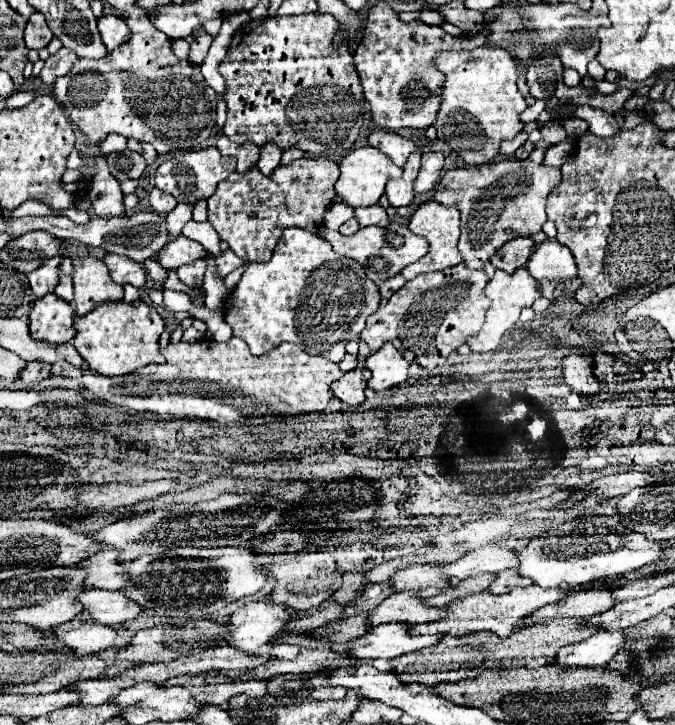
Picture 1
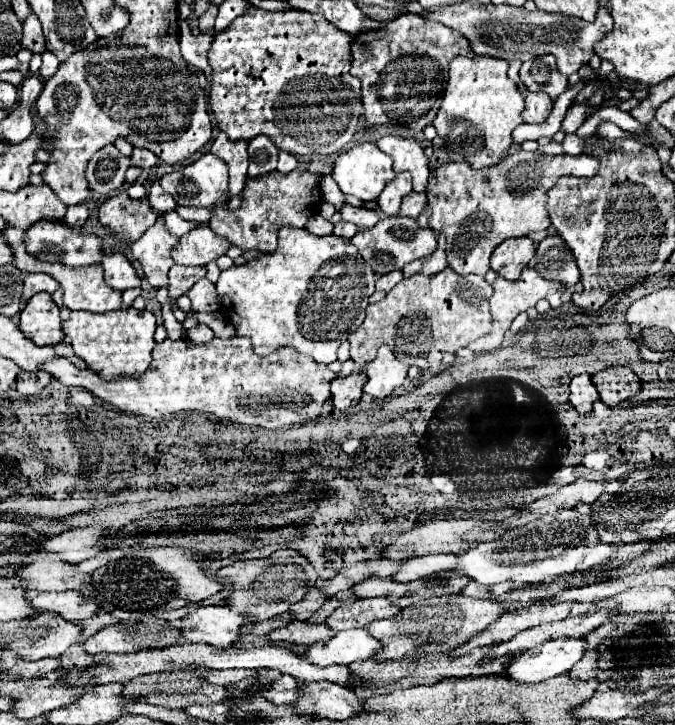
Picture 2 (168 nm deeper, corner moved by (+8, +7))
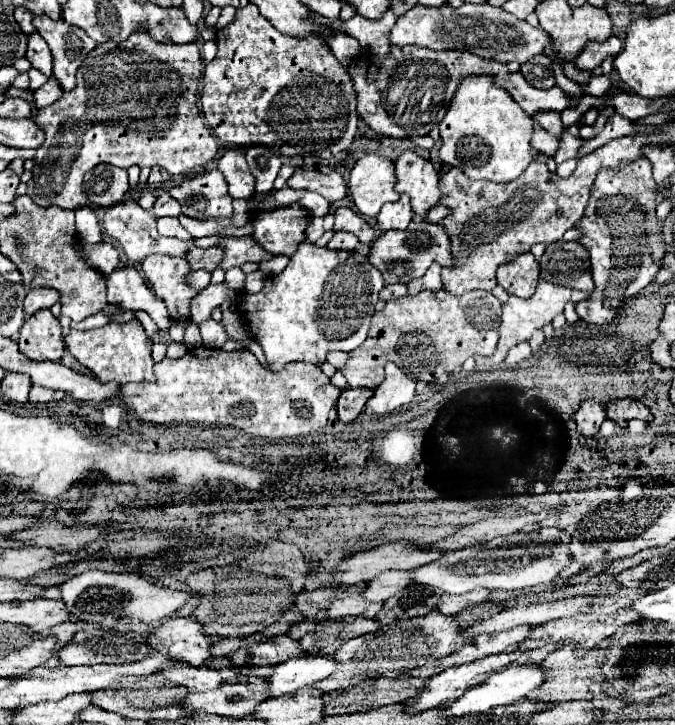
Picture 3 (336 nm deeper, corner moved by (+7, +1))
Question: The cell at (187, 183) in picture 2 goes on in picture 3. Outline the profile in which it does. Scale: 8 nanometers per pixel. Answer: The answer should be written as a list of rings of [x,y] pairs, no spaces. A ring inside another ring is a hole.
[[[218,169],[184,181],[180,187],[174,187],[170,195],[182,205],[186,217],[204,221],[212,217],[232,217],[234,213],[228,183]]]

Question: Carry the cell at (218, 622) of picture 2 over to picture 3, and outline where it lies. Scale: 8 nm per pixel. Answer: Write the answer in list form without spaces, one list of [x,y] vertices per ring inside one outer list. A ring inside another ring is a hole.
[[[192,617],[166,619],[146,637],[148,647],[156,649],[172,661],[182,661],[200,667],[210,657],[212,639],[202,633],[202,625]]]

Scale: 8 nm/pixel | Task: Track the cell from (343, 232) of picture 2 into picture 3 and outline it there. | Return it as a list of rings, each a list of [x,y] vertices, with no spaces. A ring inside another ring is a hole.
[[[334,232],[332,239],[328,241],[328,249],[335,250],[345,250],[345,251],[354,251],[356,245],[358,244],[358,239],[356,236],[349,232]]]

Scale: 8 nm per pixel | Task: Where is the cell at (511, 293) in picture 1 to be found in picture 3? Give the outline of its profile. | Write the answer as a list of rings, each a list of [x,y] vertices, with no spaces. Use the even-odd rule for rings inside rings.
[[[540,281],[538,283],[538,289],[536,293],[530,297],[530,299],[520,299],[516,295],[510,295],[510,299],[502,305],[502,323],[500,323],[500,341],[498,341],[498,349],[494,353],[492,359],[488,359],[490,365],[500,365],[508,353],[510,347],[522,343],[522,341],[530,341],[532,333],[536,329],[542,329],[544,325],[552,323],[552,319],[556,315],[560,315],[564,311],[564,305],[566,303],[578,303],[582,299],[588,299],[590,293],[584,293],[584,291],[576,291],[576,289],[570,289],[570,287],[562,287],[562,285],[552,285],[548,281]]]

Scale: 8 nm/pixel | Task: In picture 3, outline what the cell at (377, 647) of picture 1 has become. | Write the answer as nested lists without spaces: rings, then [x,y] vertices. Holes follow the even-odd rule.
[[[300,655],[294,659],[288,659],[274,667],[272,675],[266,679],[268,689],[266,697],[276,699],[282,695],[296,693],[302,687],[314,685],[316,681],[322,681],[330,677],[336,669],[336,661],[332,657],[314,657],[314,655]]]

